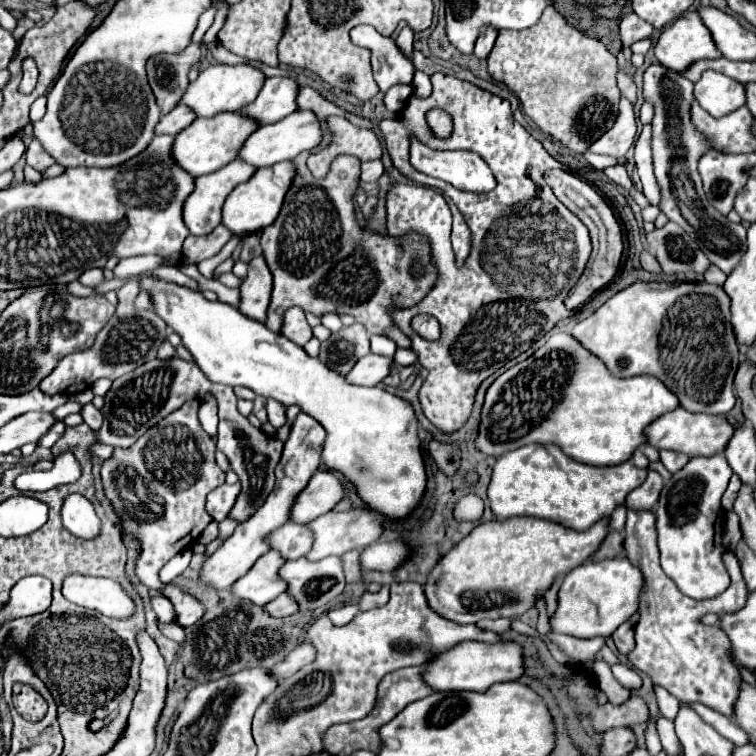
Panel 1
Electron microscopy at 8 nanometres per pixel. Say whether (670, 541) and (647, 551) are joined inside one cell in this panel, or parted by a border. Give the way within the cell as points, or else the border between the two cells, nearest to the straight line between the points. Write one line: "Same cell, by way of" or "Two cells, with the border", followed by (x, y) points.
Two cells, with the border (655, 509), (661, 567), (681, 590), (681, 593), (685, 595)

